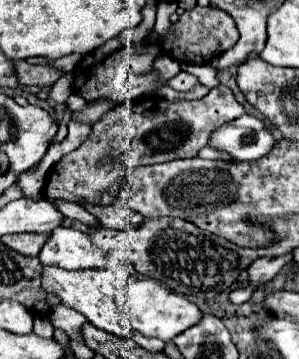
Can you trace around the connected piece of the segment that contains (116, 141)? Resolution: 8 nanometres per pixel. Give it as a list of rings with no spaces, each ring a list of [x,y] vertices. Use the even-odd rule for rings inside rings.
[[[215,86],[201,100],[167,102],[157,96],[149,100],[145,98],[145,102],[139,102],[139,108],[117,106],[91,126],[89,138],[77,150],[65,154],[55,164],[55,174],[49,174],[45,186],[45,198],[63,198],[69,202],[87,200],[91,204],[109,206],[119,196],[131,168],[171,162],[177,158],[193,158],[193,154],[207,144],[211,130],[243,114],[243,106],[227,86]],[[109,154],[111,164],[103,162]]]

